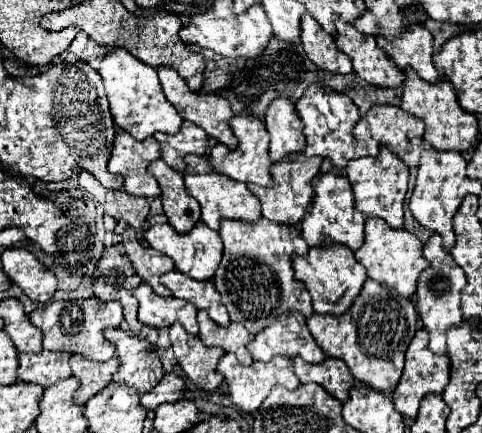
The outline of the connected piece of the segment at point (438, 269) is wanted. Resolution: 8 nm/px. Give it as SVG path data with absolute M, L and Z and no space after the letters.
M433 234L429 238L429 242L425 244L425 250L423 250L423 256L429 258L431 266L419 274L419 282L417 282L417 312L419 312L419 318L423 322L423 328L431 336L431 342L429 342L431 352L435 352L435 354L447 354L445 332L447 332L447 328L459 326L463 322L459 300L461 300L461 290L465 286L465 272L443 250L439 234Z

